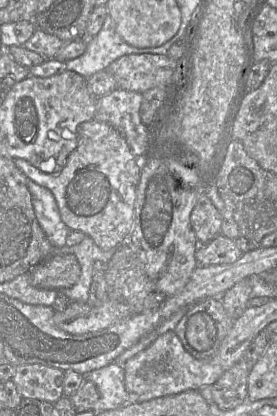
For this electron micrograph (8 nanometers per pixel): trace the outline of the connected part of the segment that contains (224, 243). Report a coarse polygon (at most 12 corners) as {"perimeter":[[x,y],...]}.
{"perimeter":[[220,233],[200,244],[200,266],[236,262],[242,254],[234,240]]}

